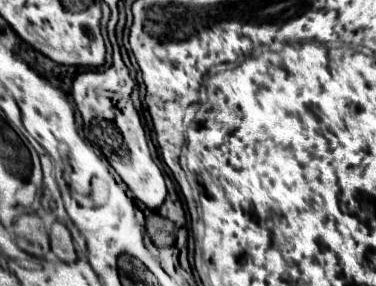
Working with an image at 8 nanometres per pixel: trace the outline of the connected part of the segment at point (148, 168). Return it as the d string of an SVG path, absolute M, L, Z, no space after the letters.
M114 27L114 35L108 33L108 38L112 45L112 67L106 69L106 71L86 71L86 73L80 73L76 79L74 79L74 85L72 85L72 97L76 101L76 107L82 115L82 129L84 129L84 139L88 143L94 143L98 145L98 149L102 151L102 155L106 157L106 161L110 163L110 167L120 175L120 179L126 183L126 187L132 191L132 195L142 201L146 205L146 209L158 209L164 199L166 199L166 183L164 183L164 173L162 169L152 161L150 157L150 149L148 149L148 143L146 143L146 133L144 133L144 127L140 123L140 115L138 111L134 109L132 105L132 99L130 99L130 93L134 89L134 81L130 79L128 75L128 69L124 65L122 59L120 45L118 44L116 37L116 27Z

